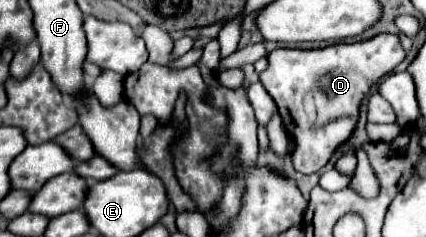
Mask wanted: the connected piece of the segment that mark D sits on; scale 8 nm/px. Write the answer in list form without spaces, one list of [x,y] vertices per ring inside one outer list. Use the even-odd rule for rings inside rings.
[[[378,33],[366,41],[338,43],[338,45],[328,45],[322,49],[310,49],[310,51],[306,51],[306,49],[274,49],[268,55],[270,65],[266,71],[260,73],[260,81],[266,87],[266,91],[270,93],[270,97],[276,101],[288,135],[292,135],[296,141],[296,147],[292,153],[296,171],[310,175],[328,163],[334,149],[340,143],[344,143],[350,137],[350,133],[354,131],[354,125],[358,121],[360,101],[366,99],[370,85],[376,83],[386,73],[390,73],[404,57],[406,57],[406,51],[402,49],[398,37],[392,33]]]

